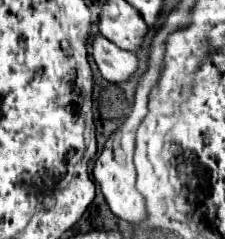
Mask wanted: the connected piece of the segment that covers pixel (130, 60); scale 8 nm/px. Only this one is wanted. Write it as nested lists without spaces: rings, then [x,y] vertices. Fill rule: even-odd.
[[[104,36],[94,38],[92,56],[104,76],[104,80],[120,84],[134,76],[138,70],[138,58],[132,52],[120,50],[116,44],[106,40]]]

